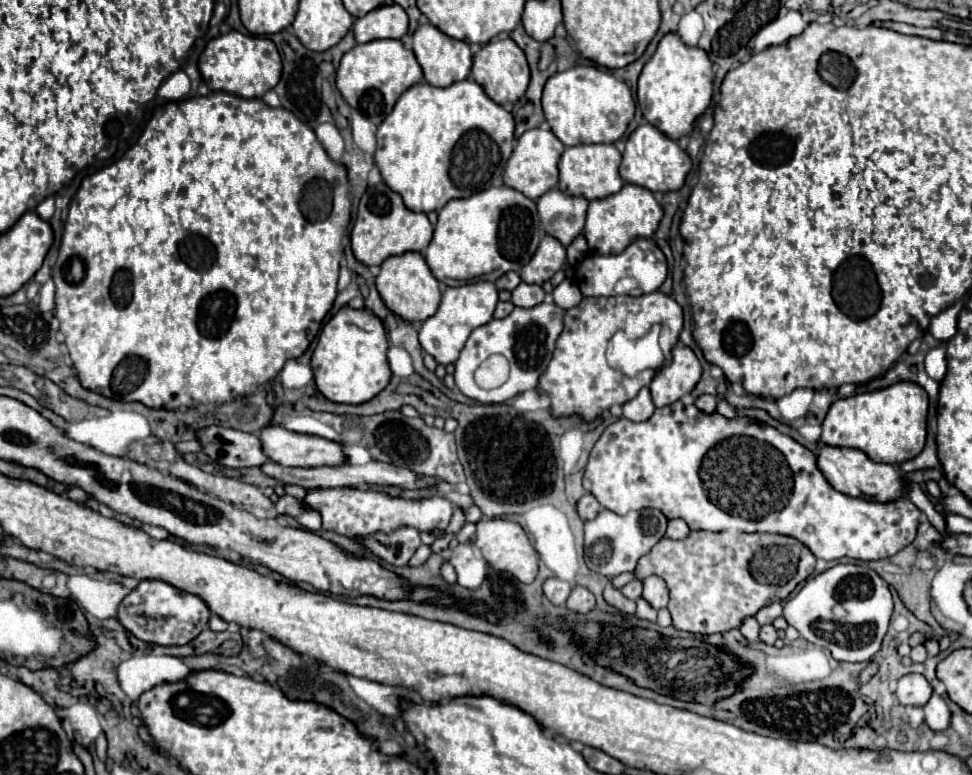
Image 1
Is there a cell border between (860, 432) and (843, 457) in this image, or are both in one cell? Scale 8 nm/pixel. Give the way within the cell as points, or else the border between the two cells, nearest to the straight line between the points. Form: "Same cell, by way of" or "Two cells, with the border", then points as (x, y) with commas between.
Two cells, with the border (820, 446), (854, 448), (865, 452), (875, 462), (886, 462), (887, 464), (899, 466)

